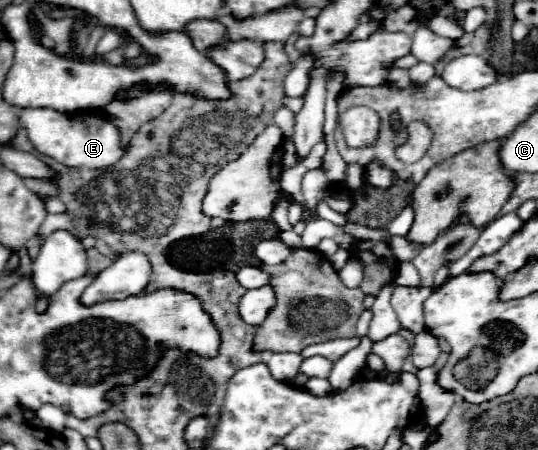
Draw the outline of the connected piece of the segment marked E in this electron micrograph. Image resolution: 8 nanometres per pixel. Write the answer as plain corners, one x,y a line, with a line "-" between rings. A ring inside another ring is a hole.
18,109
18,117
20,117
22,127
28,131
28,139
38,149
38,153
42,153
42,155
46,155
62,165
98,171
98,169
108,169
110,165
116,165
122,159
124,147
120,141
118,127
114,123
110,123
106,117
100,117
100,113
98,113
98,119
90,119
92,113
90,115
88,113
68,115
68,113
58,113
56,109

